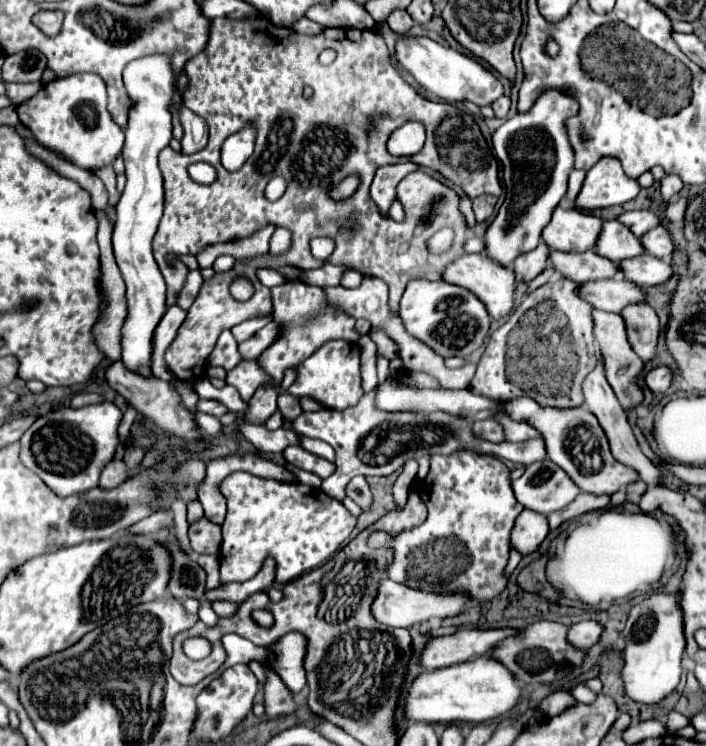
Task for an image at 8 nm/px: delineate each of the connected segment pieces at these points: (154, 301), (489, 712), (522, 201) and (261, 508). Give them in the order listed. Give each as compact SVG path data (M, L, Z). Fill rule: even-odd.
M156 54L130 62L124 68L124 86L132 98L130 118L126 126L126 144L122 150L126 166L126 188L116 204L118 220L112 234L112 248L116 264L126 280L128 298L128 318L122 328L122 362L126 368L142 374L150 374L150 354L152 336L166 312L166 284L152 256L152 238L156 234L162 208L164 208L164 188L162 174L158 170L158 154L172 140L172 116L166 110L172 98L172 70L170 58Z
M478 656L450 668L438 668L418 674L400 702L404 718L410 722L488 722L508 714L520 700L520 686L508 668L490 656Z
M550 88L538 96L528 112L516 114L494 132L492 148L502 162L506 190L498 216L486 230L486 256L496 264L512 268L516 256L534 250L554 208L566 196L568 174L574 168L574 152L566 136L564 120L576 112L578 102L574 98Z
M234 472L222 480L220 492L228 502L219 554L224 584L254 578L268 554L276 560L275 582L286 584L330 560L356 526L356 518L342 502L300 482L278 482Z

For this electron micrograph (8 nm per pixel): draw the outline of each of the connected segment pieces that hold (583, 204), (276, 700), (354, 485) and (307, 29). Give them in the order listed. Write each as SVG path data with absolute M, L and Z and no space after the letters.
M604 156L586 174L582 190L576 198L576 208L596 210L624 204L634 200L638 192L640 192L638 182L624 174L620 162L614 160L612 156Z
M262 662L262 666L266 668L266 680L264 680L264 688L262 688L266 714L270 718L276 718L282 714L292 714L296 710L292 692L286 688L286 684L282 684L280 676L272 668L268 668L268 662Z
M356 476L350 480L350 484L346 488L346 496L350 496L362 510L368 510L372 504L372 492L370 492L364 476Z
M303 17L300 20L298 20L298 22L294 23L292 28L293 30L300 32L302 34L311 34L311 33L318 34L322 32L322 30L324 30L324 28L320 24L306 17Z

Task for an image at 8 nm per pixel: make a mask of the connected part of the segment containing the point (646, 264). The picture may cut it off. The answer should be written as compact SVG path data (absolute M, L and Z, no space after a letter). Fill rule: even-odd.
M648 254L634 256L630 260L622 260L622 262L616 262L616 264L622 268L622 276L626 280L630 280L630 282L642 286L642 288L662 284L672 276L670 264L666 264L666 262L662 262L654 256L648 256Z

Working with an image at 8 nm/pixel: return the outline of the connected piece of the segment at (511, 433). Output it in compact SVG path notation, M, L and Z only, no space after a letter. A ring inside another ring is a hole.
M504 410L494 414L494 420L504 428L504 440L506 442L522 442L522 440L530 440L530 438L538 438L538 430L526 422L514 422L506 416Z

